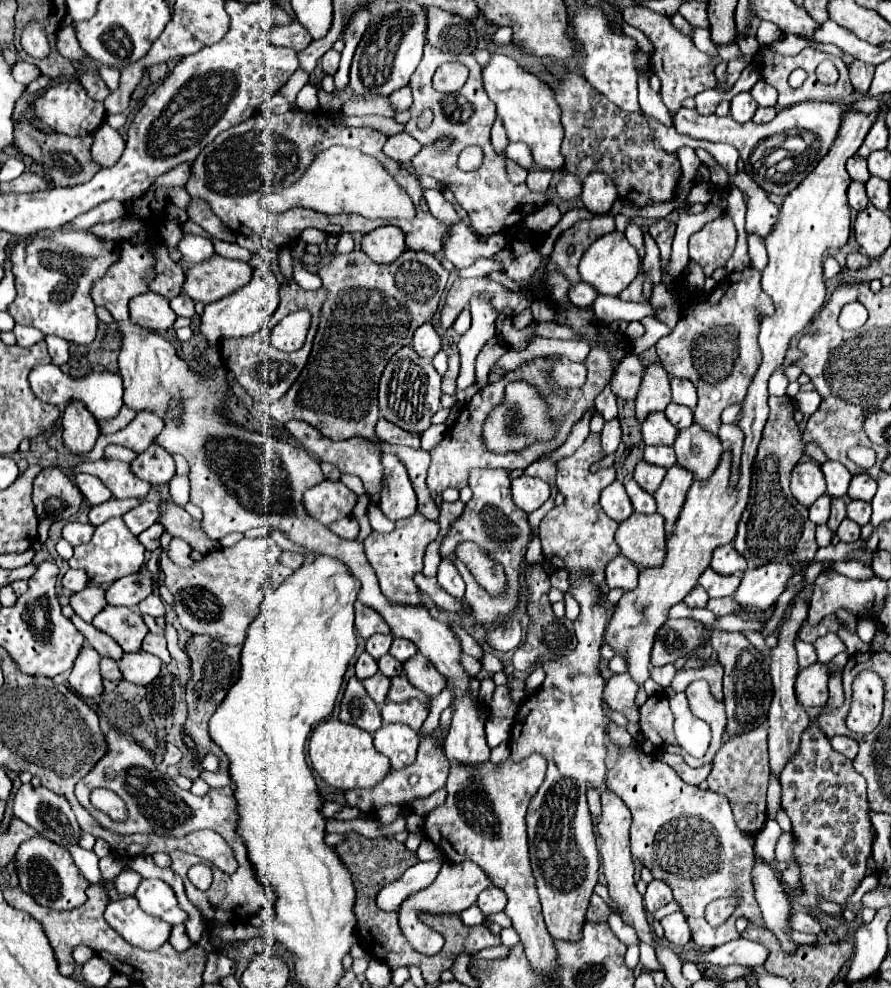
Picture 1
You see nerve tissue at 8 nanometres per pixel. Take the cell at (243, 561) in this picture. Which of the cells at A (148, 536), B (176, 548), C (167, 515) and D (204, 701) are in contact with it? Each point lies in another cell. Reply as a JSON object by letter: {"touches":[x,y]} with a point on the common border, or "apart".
{"A":{"touches":[160,537]},"B":{"touches":[173,561]},"C":{"touches":[212,550]},"D":{"touches":[216,639]}}

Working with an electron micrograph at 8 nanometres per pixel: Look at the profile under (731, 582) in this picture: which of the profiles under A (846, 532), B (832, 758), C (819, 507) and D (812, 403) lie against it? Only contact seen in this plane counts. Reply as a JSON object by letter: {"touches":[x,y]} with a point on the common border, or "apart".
{"A":"apart","B":"apart","C":"apart","D":"apart"}

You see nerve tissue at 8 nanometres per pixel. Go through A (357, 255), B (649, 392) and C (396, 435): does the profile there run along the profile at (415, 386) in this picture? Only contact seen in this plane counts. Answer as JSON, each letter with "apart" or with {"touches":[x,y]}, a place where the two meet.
{"A":{"touches":[382,374]},"B":"apart","C":{"touches":[400,426]}}

